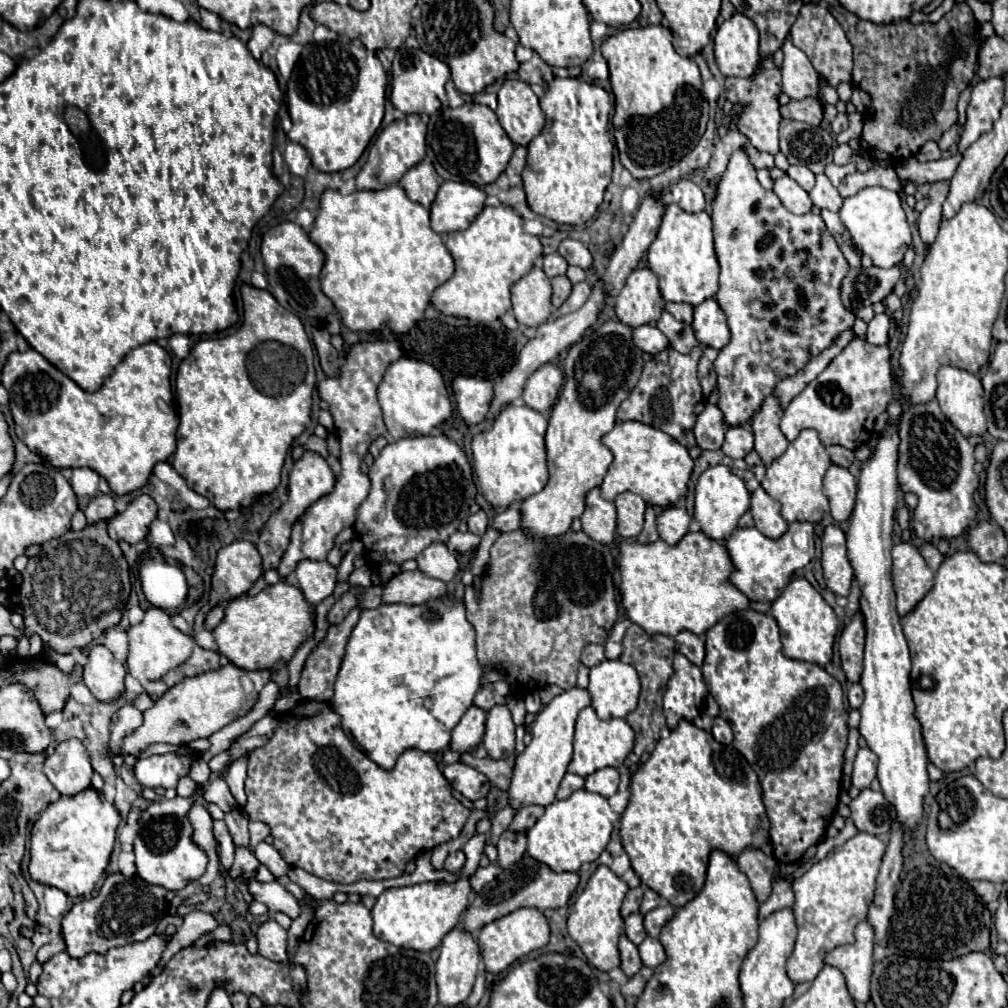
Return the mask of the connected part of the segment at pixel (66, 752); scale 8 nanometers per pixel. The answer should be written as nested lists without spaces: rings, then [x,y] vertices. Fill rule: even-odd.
[[[79,740],[61,742],[55,752],[45,758],[43,772],[63,796],[75,796],[87,790],[93,776],[89,754]]]

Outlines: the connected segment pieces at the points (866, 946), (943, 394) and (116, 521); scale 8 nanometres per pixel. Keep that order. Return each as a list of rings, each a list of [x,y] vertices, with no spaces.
[[[861,922],[855,928],[855,944],[839,946],[825,956],[825,964],[843,972],[853,1000],[869,1000],[869,978],[873,972],[873,928]]]
[[[941,366],[939,372],[937,372],[937,382],[939,382],[937,402],[941,404],[941,410],[945,412],[949,422],[965,438],[985,434],[987,432],[987,418],[985,418],[985,412],[983,412],[983,386],[981,386],[981,380],[975,374],[965,372],[961,368]]]
[[[141,494],[129,504],[125,512],[115,514],[109,520],[109,536],[115,542],[121,542],[121,540],[127,544],[143,542],[155,518],[157,518],[155,500],[147,494]]]

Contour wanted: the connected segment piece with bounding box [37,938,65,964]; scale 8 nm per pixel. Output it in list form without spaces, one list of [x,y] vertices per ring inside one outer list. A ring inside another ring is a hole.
[[[59,938],[59,942],[57,944],[47,944],[47,946],[43,946],[39,952],[37,952],[37,960],[41,962],[41,964],[45,964],[55,952],[59,952],[59,950],[65,950],[65,942]]]

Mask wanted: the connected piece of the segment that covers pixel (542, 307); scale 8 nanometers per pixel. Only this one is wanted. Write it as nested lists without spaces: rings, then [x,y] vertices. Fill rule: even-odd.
[[[541,260],[511,288],[513,312],[519,324],[537,328],[551,318],[551,282],[541,268]]]

